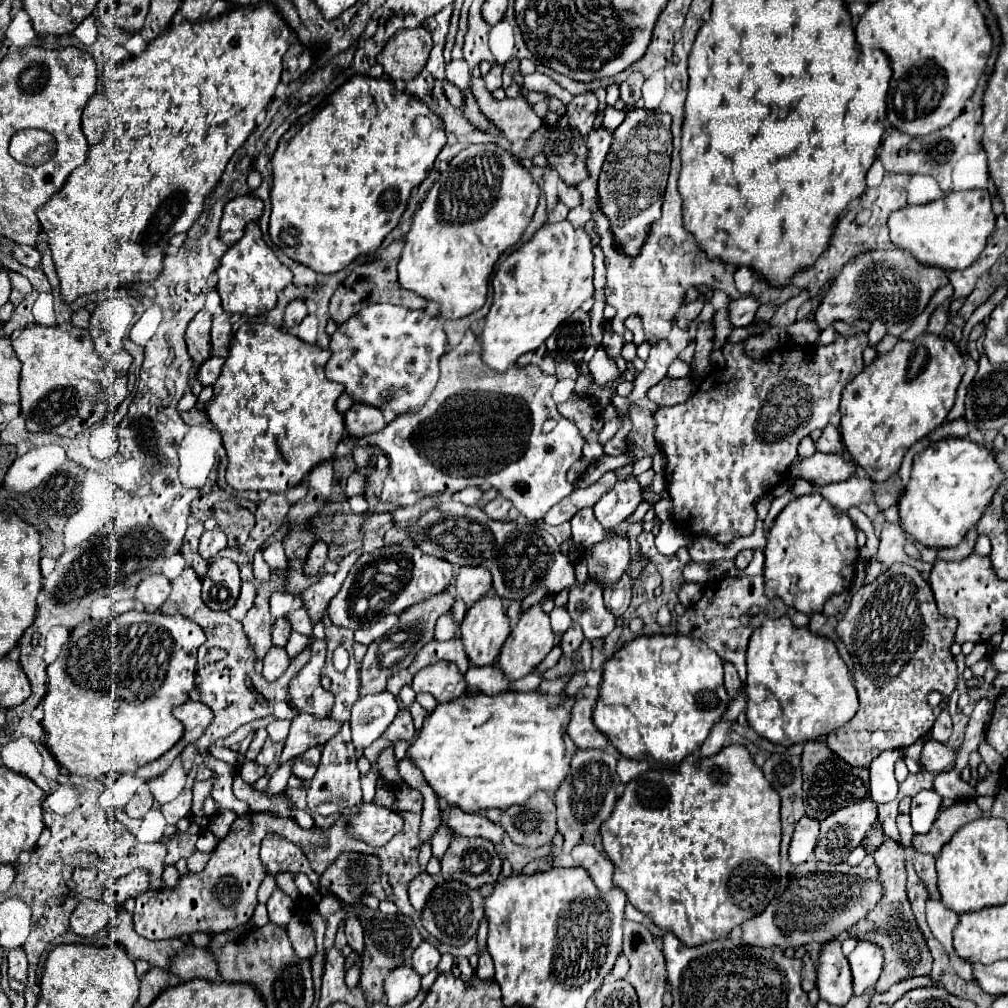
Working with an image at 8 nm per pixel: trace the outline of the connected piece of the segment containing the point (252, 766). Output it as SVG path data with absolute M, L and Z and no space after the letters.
M243 762L243 766L241 766L241 774L242 779L248 783L253 784L259 778L263 776L267 772L267 768L265 766L261 766L261 764L257 764L257 762Z

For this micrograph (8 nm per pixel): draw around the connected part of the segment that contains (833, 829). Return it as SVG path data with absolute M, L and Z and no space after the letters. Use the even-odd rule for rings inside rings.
M871 798L849 804L821 822L821 840L815 848L817 860L831 864L845 862L853 848L861 844L867 830L877 820L877 804Z

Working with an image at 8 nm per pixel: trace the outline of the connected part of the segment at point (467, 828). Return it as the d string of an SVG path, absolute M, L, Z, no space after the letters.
M453 808L447 816L447 824L453 828L455 836L481 836L491 840L493 844L499 844L505 830L491 822L487 816L483 814L467 814L461 812L459 808Z

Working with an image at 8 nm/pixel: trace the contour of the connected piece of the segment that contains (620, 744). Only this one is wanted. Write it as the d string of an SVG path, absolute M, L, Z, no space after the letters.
M657 633L631 640L605 662L599 700L593 710L593 722L603 734L607 734L609 742L625 758L653 758L655 762L663 764L679 764L683 758L699 750L699 746L705 742L705 736L709 736L715 720L725 714L727 704L729 696L723 686L723 662L717 652L707 648L707 644L703 644L701 640L693 640L681 634Z

